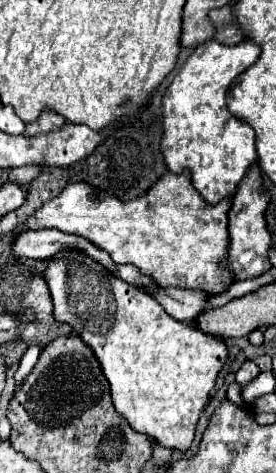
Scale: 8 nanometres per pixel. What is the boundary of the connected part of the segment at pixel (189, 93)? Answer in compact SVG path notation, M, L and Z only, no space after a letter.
M214 39L204 41L192 51L192 55L186 59L186 63L182 65L182 69L178 71L178 75L174 77L174 81L170 83L170 87L166 89L162 97L160 147L166 159L166 167L172 173L182 173L184 169L188 169L192 175L194 187L200 191L204 201L210 205L220 203L220 199L224 197L234 197L240 181L246 177L248 169L256 163L256 133L252 131L250 125L230 115L230 111L226 109L226 91L232 85L232 81L258 59L258 55L260 55L260 49L252 41L242 41L232 47L220 45Z

